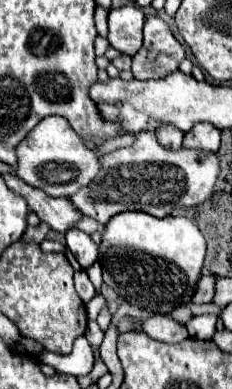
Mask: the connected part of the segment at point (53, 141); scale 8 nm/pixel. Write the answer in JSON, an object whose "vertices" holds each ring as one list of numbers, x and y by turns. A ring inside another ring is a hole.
{"vertices":[[64,117,42,119,34,127,32,135,28,135,24,143,20,143,16,155,18,155,18,171,16,171,18,177,30,183,32,187,44,189,52,197,72,197,78,189,90,185,100,171,98,155,84,145,84,141,78,137,78,133,70,127,68,119],[68,169,74,169,78,173,72,181,66,179]]}

